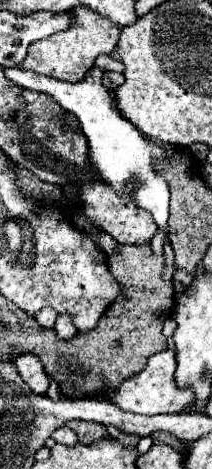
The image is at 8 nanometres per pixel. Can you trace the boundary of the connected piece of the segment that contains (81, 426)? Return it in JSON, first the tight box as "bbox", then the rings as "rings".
{"bbox":[65,420,111,444],"rings":[[[69,420],[65,426],[71,428],[71,430],[75,430],[77,436],[79,436],[79,442],[83,442],[83,444],[93,444],[93,442],[99,442],[99,440],[111,440],[107,428],[101,426],[101,424],[97,424],[97,422]]]}

